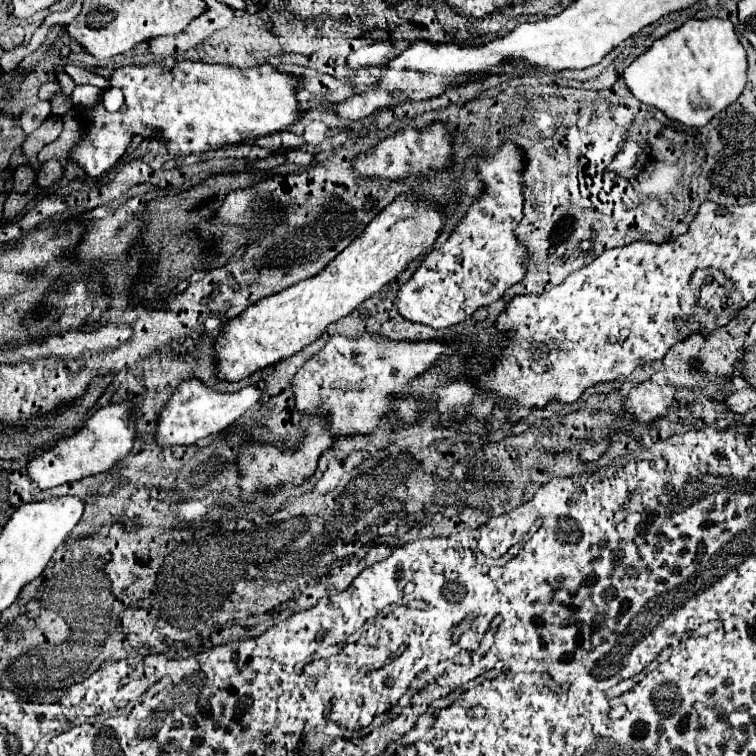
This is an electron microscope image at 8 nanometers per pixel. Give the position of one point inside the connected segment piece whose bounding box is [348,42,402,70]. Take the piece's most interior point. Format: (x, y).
(373, 55)

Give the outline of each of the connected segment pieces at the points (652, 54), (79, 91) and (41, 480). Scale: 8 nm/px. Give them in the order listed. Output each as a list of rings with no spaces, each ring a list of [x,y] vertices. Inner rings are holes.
[[[690,18],[680,28],[654,40],[652,46],[622,72],[622,78],[628,86],[628,90],[634,94],[634,98],[638,98],[640,102],[662,110],[670,120],[676,120],[684,126],[698,128],[698,126],[708,124],[720,110],[728,108],[744,92],[746,68],[748,68],[746,50],[738,42],[738,36],[736,36],[730,20]]]
[[[76,86],[74,94],[72,94],[72,100],[74,100],[76,108],[92,108],[98,102],[100,94],[102,94],[100,88],[94,88],[94,86]]]
[[[108,404],[104,408],[98,408],[76,434],[58,440],[50,450],[32,458],[26,466],[26,474],[32,482],[38,484],[38,488],[54,488],[86,476],[108,472],[132,450],[134,438],[136,422],[130,420],[130,412],[124,412],[124,404]]]

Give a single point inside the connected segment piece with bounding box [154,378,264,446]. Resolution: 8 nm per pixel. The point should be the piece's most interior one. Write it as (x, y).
(193, 412)

